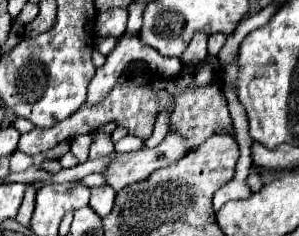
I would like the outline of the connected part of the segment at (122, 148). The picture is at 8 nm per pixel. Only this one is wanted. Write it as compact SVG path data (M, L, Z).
M128 135L128 137L124 137L124 139L120 139L118 143L116 143L116 151L118 153L130 153L130 151L140 151L144 145L142 145L142 139L136 139L136 137L132 137L132 135Z

